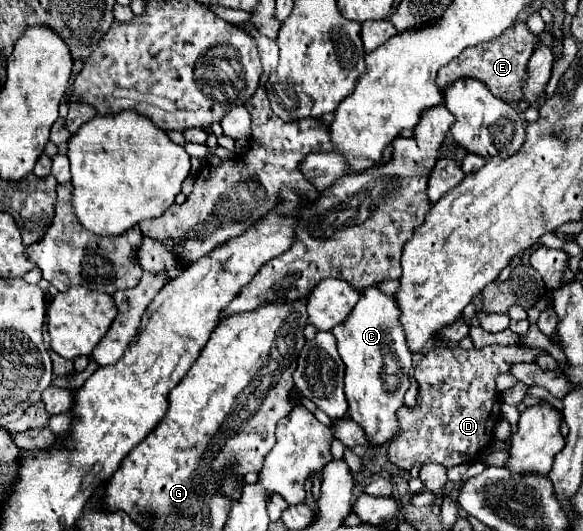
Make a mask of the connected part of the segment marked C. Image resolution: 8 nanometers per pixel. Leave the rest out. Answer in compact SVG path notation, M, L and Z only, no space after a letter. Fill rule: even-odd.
M372 285L362 291L350 317L332 329L338 353L346 367L344 395L348 401L348 415L362 427L372 451L386 447L396 439L400 429L396 411L404 405L404 393L410 387L408 371L412 367L412 353L406 349L404 331L398 317L400 311L394 297L380 293Z

